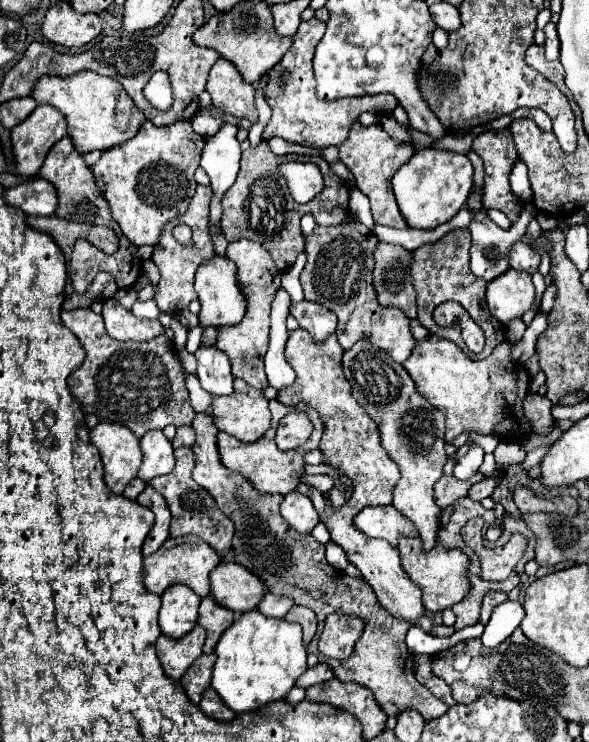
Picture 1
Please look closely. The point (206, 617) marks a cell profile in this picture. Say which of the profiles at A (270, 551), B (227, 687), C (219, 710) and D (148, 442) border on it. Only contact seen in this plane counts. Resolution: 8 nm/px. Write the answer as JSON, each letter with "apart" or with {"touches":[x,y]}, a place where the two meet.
{"A":"apart","B":{"touches":[221,635]},"C":"apart","D":"apart"}

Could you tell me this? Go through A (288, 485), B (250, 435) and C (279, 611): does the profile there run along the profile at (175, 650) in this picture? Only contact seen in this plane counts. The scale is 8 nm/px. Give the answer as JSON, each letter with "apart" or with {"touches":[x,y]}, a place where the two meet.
{"A":"apart","B":"apart","C":"apart"}

